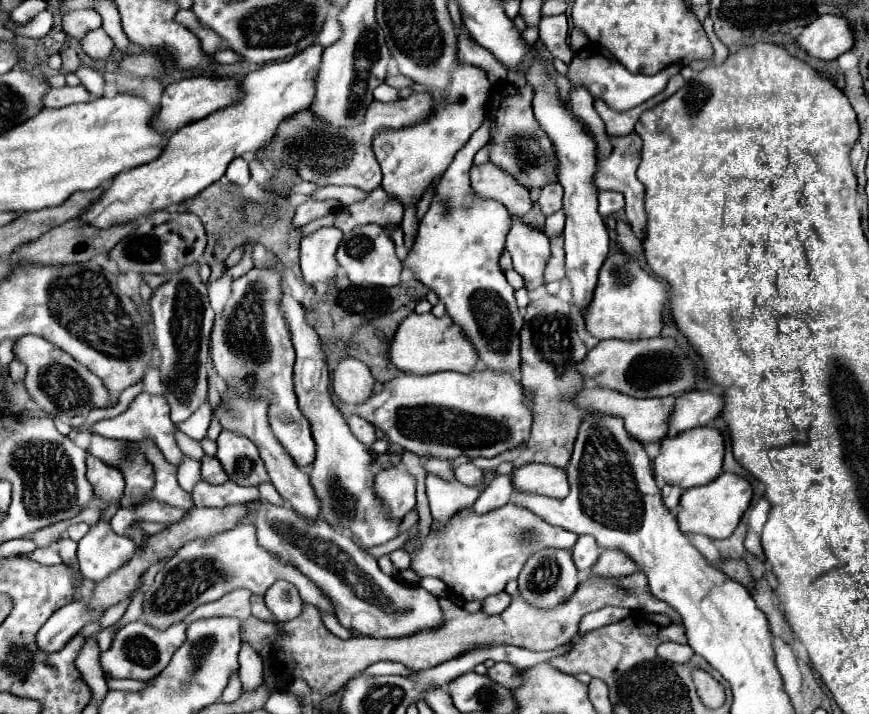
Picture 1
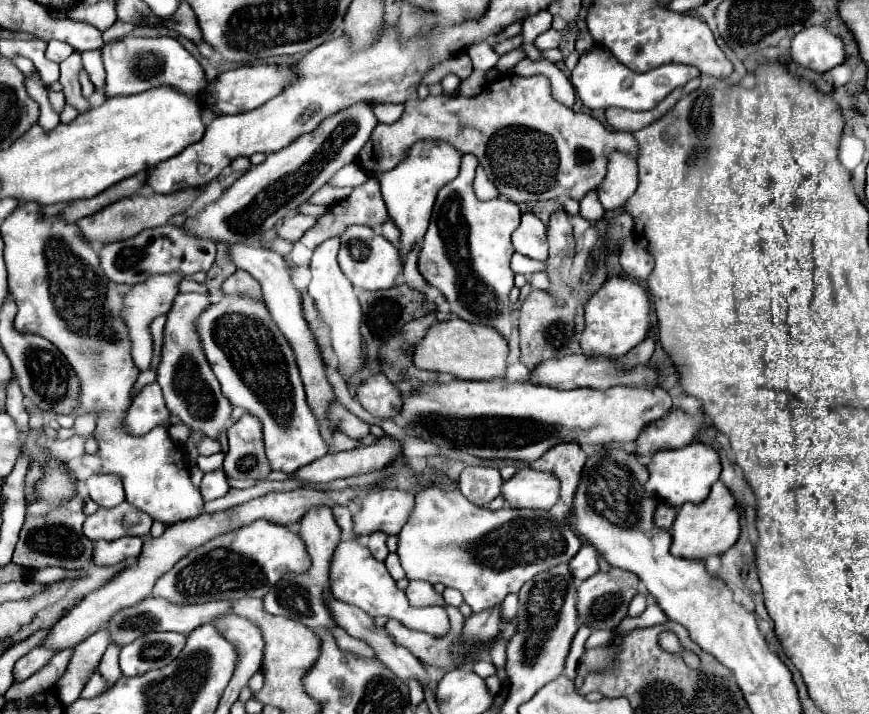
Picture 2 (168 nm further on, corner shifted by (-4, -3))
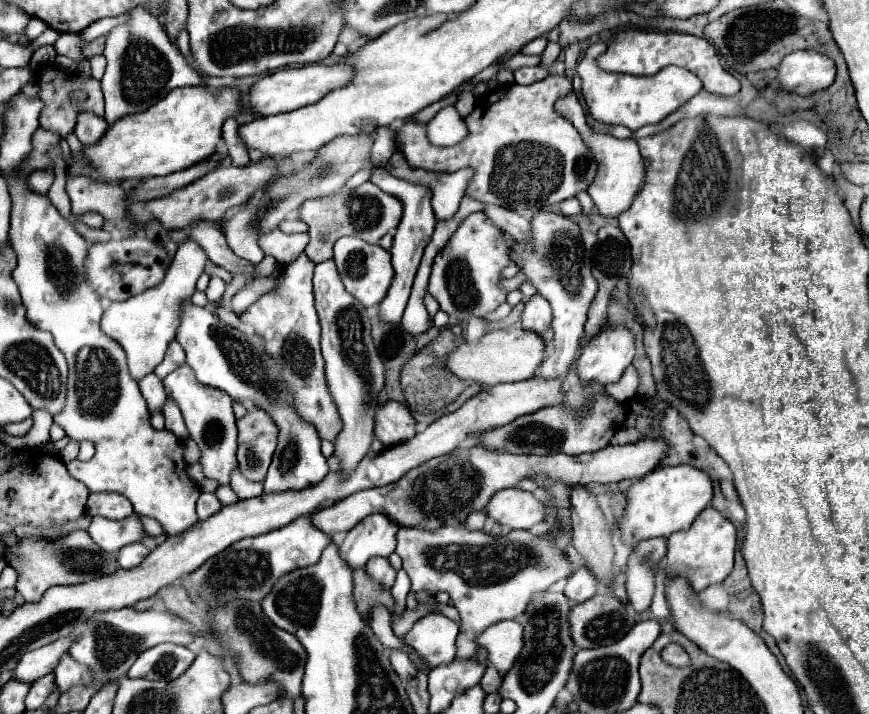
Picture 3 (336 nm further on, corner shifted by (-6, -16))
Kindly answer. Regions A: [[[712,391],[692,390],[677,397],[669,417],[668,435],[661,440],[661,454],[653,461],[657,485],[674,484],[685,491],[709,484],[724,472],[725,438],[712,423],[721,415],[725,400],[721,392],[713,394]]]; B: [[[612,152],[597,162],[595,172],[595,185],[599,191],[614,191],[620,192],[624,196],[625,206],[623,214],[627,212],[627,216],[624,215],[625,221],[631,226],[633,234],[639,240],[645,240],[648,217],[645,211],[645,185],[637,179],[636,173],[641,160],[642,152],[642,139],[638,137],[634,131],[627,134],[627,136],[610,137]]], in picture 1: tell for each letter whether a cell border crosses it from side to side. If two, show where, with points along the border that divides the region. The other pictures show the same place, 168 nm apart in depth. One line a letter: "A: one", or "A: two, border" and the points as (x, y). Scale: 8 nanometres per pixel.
A: two, border (711, 425), (691, 427), (678, 434), (668, 435)
B: one

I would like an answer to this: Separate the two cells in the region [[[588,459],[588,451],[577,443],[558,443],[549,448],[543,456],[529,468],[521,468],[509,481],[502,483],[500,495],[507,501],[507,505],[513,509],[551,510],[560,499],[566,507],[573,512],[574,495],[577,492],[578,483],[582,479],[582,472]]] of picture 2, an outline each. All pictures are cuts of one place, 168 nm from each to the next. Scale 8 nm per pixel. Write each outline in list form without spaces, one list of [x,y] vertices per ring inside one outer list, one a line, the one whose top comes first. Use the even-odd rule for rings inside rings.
[[[558,443],[549,448],[530,468],[552,473],[560,484],[560,500],[573,512],[574,495],[588,459],[588,451],[577,443]]]
[[[521,468],[509,481],[502,483],[500,495],[513,509],[551,510],[560,499],[560,484],[552,473],[536,471],[532,468]]]

